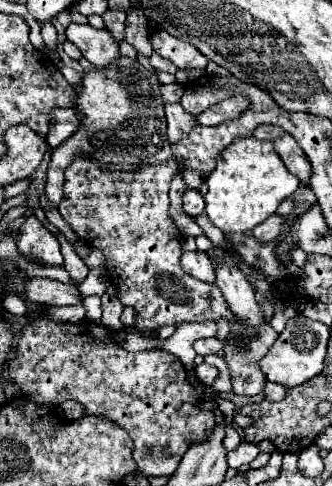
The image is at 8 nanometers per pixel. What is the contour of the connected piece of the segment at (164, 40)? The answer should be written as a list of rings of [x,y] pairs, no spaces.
[[[165,30],[153,32],[149,40],[151,40],[153,50],[161,58],[171,60],[179,70],[193,70],[193,68],[205,70],[205,66],[209,62],[197,48],[193,48],[191,44],[185,44],[185,42],[177,40],[175,36],[169,36]]]

